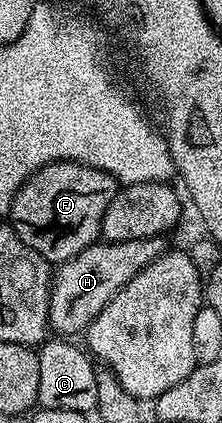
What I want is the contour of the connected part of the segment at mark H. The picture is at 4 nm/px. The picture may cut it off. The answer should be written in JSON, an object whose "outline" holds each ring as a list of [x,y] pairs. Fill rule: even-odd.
{"outline":[[[166,237],[142,238],[141,240],[125,240],[124,242],[108,242],[100,240],[89,248],[77,252],[68,262],[62,263],[54,271],[51,279],[51,299],[49,300],[49,326],[59,336],[82,335],[109,304],[109,300],[137,272],[149,268],[153,260],[157,260],[162,254],[167,253],[169,243]]]}

